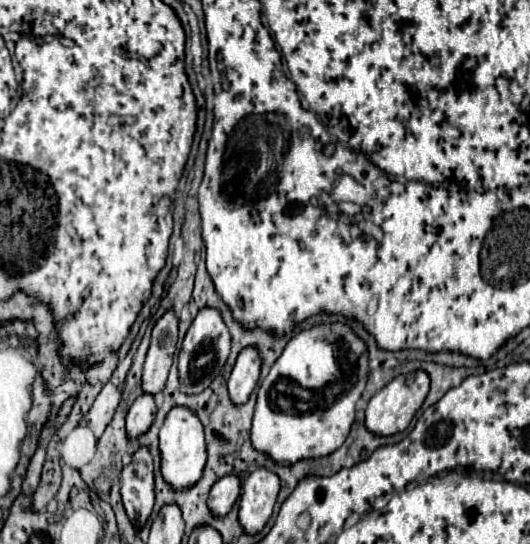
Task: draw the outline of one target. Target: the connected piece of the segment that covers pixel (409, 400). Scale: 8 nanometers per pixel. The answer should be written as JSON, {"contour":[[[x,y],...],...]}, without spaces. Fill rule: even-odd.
{"contour":[[[418,371],[414,377],[406,377],[406,375],[400,375],[396,379],[392,379],[384,389],[380,389],[368,403],[366,407],[366,429],[368,431],[374,431],[374,435],[396,435],[400,431],[404,431],[412,417],[416,415],[416,411],[422,407],[426,395],[428,395],[428,385],[430,385],[430,379],[424,371]]]}

